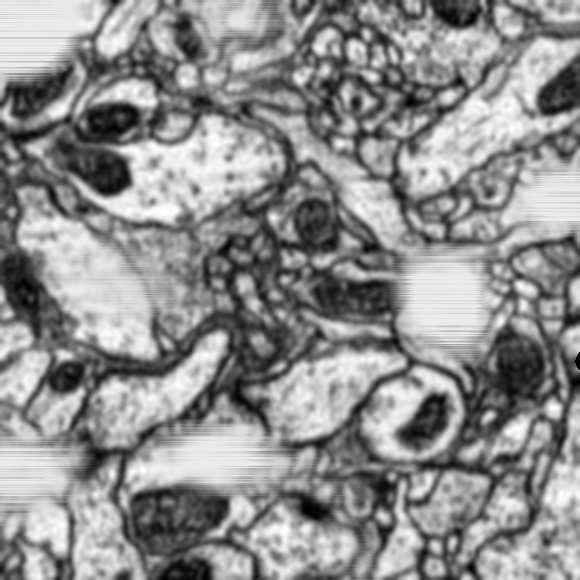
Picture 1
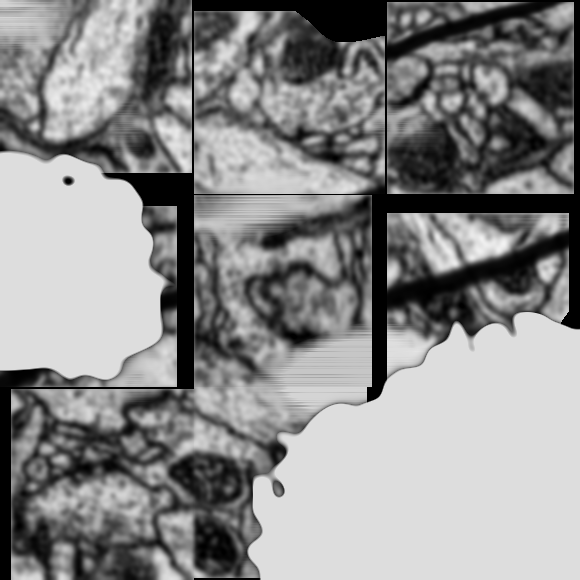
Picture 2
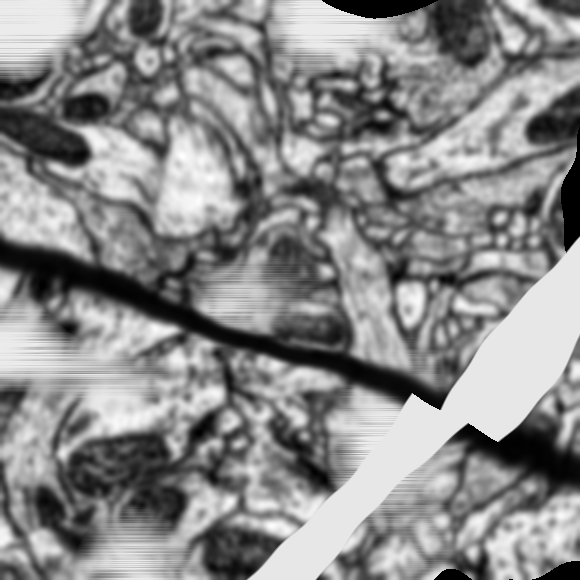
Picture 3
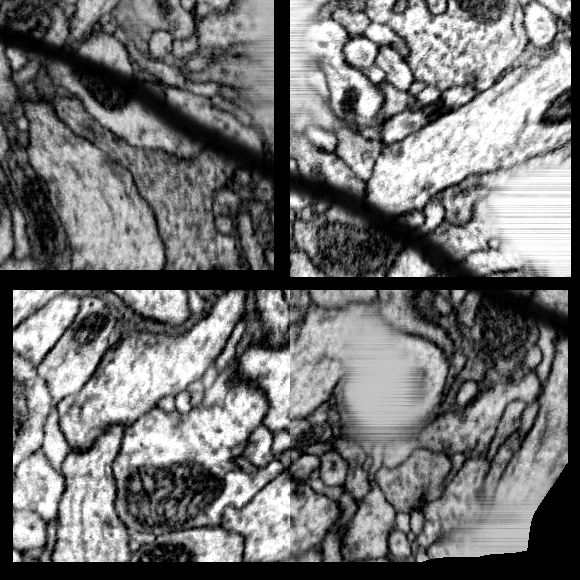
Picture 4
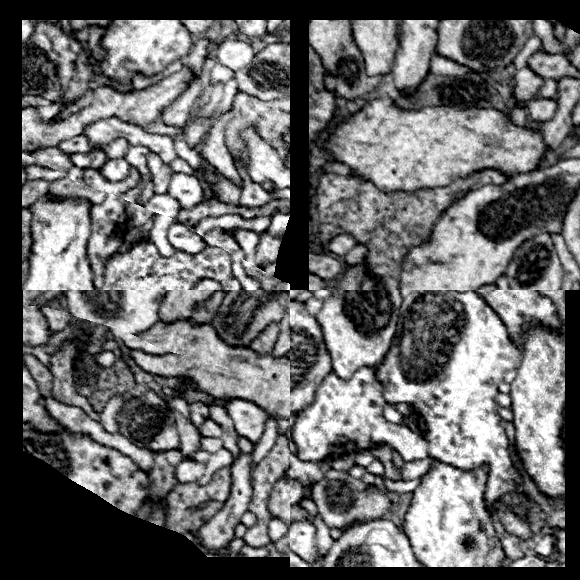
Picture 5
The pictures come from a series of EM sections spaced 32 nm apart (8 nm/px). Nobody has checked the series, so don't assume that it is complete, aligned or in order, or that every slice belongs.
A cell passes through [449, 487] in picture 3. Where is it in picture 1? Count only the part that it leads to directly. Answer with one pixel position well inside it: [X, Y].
[421, 484]

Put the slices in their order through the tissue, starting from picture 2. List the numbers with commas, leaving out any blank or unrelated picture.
2, 4, 1, 5, 3

